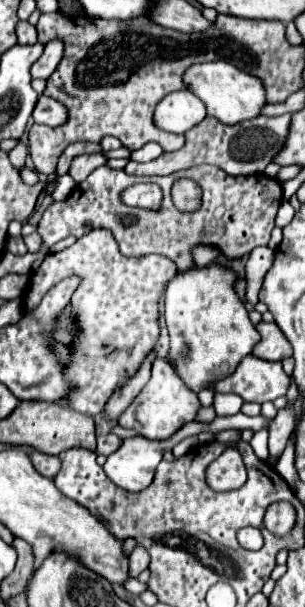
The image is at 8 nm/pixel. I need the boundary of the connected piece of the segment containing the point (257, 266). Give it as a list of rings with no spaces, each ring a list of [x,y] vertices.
[[[262,246],[250,252],[250,258],[246,262],[246,300],[248,304],[254,306],[258,302],[262,280],[266,272],[270,270],[272,262],[274,262],[274,250],[270,250],[268,246]]]

